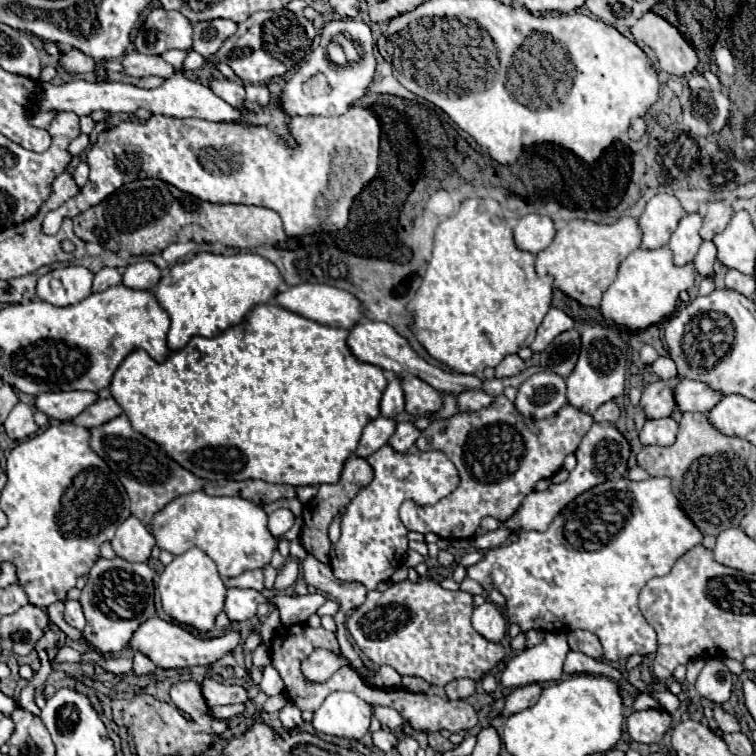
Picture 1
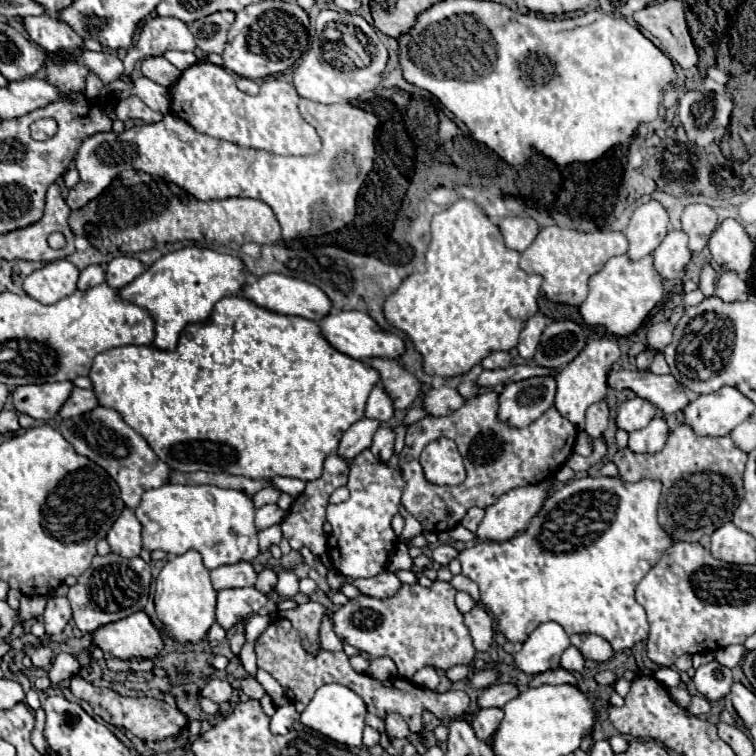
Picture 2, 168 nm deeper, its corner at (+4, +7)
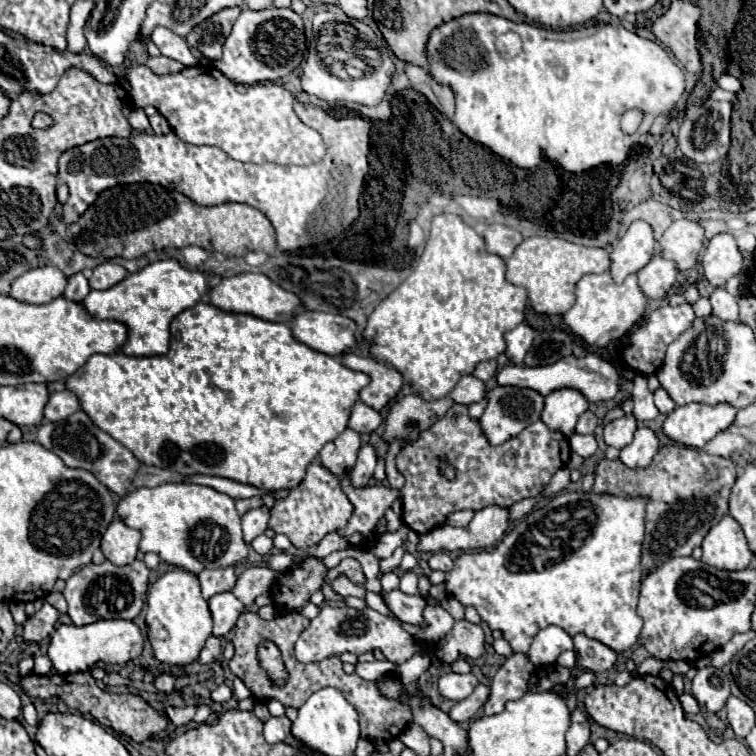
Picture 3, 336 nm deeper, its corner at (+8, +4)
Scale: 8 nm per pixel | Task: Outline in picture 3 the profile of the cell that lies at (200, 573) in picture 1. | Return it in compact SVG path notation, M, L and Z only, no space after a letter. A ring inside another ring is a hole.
M175 568L165 572L147 594L147 638L153 648L153 656L169 666L189 666L199 658L205 640L211 636L211 612L207 600L201 596L197 576Z

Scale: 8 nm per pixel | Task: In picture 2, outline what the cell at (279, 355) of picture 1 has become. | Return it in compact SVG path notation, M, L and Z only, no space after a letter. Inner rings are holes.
M241 295L221 299L205 323L187 325L179 337L177 349L173 349L171 353L161 351L157 347L137 347L137 345L115 347L115 349L109 349L95 357L95 367L91 367L89 377L95 383L95 393L97 393L99 405L117 409L121 413L123 421L129 427L133 427L137 433L141 433L149 441L149 445L157 453L157 457L161 461L165 461L171 469L231 473L231 475L245 475L245 477L253 477L253 479L265 479L265 477L273 479L273 477L281 475L281 477L297 477L301 481L313 481L313 479L321 477L325 457L335 453L343 433L353 423L357 423L359 419L365 417L365 401L369 399L373 385L379 381L379 373L373 367L337 351L323 337L321 327L315 321L309 321L305 317L281 315L281 313L269 311Z

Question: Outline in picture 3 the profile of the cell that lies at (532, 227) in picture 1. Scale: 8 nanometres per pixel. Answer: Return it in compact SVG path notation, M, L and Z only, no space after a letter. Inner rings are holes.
M489 224L481 236L485 240L487 252L497 254L503 260L507 260L523 240L523 236L515 228L509 228L505 224Z

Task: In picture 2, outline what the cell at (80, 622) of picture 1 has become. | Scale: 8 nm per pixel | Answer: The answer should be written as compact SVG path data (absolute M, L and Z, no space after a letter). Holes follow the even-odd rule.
M49 597L43 613L47 635L57 635L71 619L71 603L67 597Z

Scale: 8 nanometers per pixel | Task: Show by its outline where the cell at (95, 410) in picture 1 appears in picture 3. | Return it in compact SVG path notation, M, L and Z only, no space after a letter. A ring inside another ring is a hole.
M53 392L45 404L45 420L49 422L59 422L59 420L65 420L67 416L71 416L73 412L79 410L79 404L77 404L77 398L71 394L71 392Z

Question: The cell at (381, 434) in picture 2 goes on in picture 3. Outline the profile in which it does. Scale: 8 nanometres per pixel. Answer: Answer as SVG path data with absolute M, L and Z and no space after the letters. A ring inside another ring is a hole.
M365 444L361 450L359 450L359 456L357 456L357 464L353 466L353 470L347 474L351 484L355 488L361 488L361 486L367 486L371 476L373 476L373 470L375 470L375 464L377 464L377 456L375 456L375 448L371 448L369 444Z

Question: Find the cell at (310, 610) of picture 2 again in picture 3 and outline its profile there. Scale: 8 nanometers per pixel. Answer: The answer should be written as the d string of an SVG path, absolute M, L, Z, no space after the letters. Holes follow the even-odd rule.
M327 604L321 606L319 616L311 620L311 626L299 636L295 644L295 656L301 662L319 662L329 656L341 656L343 652L365 654L375 650L381 650L389 662L401 664L417 652L417 644L411 640L411 634L407 634L401 628L397 618L383 616L371 608L363 608L363 610L355 610L347 606L331 608Z

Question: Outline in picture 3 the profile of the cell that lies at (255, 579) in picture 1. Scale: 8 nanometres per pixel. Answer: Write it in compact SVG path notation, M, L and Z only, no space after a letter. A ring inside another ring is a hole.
M219 568L219 570L203 570L199 576L199 584L201 584L201 594L205 600L209 600L211 596L219 594L219 592L227 592L235 586L237 576L233 572L233 568Z

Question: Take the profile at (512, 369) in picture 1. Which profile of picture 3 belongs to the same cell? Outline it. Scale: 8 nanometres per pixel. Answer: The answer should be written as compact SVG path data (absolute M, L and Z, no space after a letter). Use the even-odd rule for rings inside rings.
M495 360L479 362L479 364L477 364L477 368L475 368L475 372L473 372L473 376L477 376L477 378L479 378L479 380L483 380L483 382L491 380L495 374L497 374L497 362L495 362Z

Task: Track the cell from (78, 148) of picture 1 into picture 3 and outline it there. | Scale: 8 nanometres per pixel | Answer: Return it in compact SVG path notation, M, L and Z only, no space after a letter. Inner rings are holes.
M135 108L135 110L131 112L129 122L131 122L131 126L133 126L135 130L139 130L139 132L149 132L149 130L151 130L149 118L147 118L147 114L145 114L141 108Z

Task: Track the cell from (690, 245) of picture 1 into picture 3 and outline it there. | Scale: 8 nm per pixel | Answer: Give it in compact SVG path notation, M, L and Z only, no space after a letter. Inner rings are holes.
M655 254L651 258L651 262L639 270L637 280L639 280L641 292L649 300L661 300L671 290L675 276L677 276L677 268L673 268L673 264L669 264L669 260L661 260L661 256Z

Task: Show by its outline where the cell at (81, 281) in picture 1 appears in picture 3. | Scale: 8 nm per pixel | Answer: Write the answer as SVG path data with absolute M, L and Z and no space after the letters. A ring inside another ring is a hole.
M55 266L33 268L13 280L9 296L25 304L49 304L55 298L63 296L65 276Z

